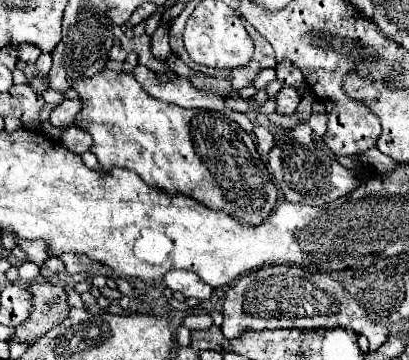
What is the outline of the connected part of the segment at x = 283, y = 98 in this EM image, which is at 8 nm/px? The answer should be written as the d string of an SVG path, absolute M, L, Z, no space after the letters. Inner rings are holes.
M283 86L283 88L277 92L275 100L277 100L277 108L275 108L275 112L277 112L277 114L283 114L283 116L289 116L289 114L295 112L297 104L301 102L301 96L299 96L299 92L297 92L295 88Z

